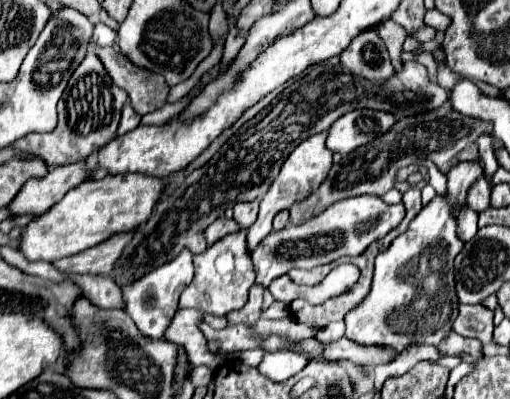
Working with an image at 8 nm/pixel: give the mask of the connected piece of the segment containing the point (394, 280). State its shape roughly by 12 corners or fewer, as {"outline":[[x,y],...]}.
{"outline":[[447,172],[435,196],[377,254],[345,336],[401,354],[437,346],[457,318],[451,206],[483,176]]}

